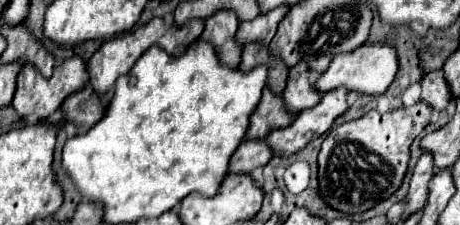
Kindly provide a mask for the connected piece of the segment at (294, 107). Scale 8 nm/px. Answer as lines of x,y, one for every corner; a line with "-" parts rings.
307,65
291,67
287,87
283,91
283,99
289,107
289,111
293,111
293,113
309,109
321,101
321,93
313,87
313,81
309,79

